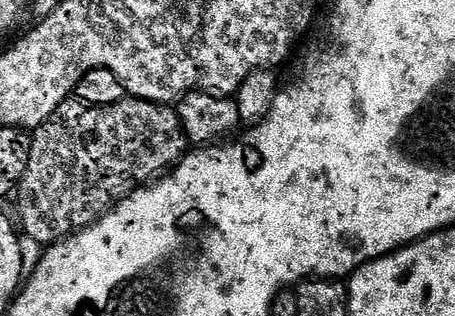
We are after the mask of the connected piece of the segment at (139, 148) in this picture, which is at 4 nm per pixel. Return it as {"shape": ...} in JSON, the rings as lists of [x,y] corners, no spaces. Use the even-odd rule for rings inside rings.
{"shape":[[[131,96],[109,106],[87,106],[79,100],[63,102],[31,139],[30,164],[18,187],[20,218],[24,221],[23,233],[43,244],[61,242],[73,233],[81,225],[80,214],[99,215],[105,208],[115,206],[119,199],[163,175],[184,157],[190,146],[179,113],[171,105]]]}

